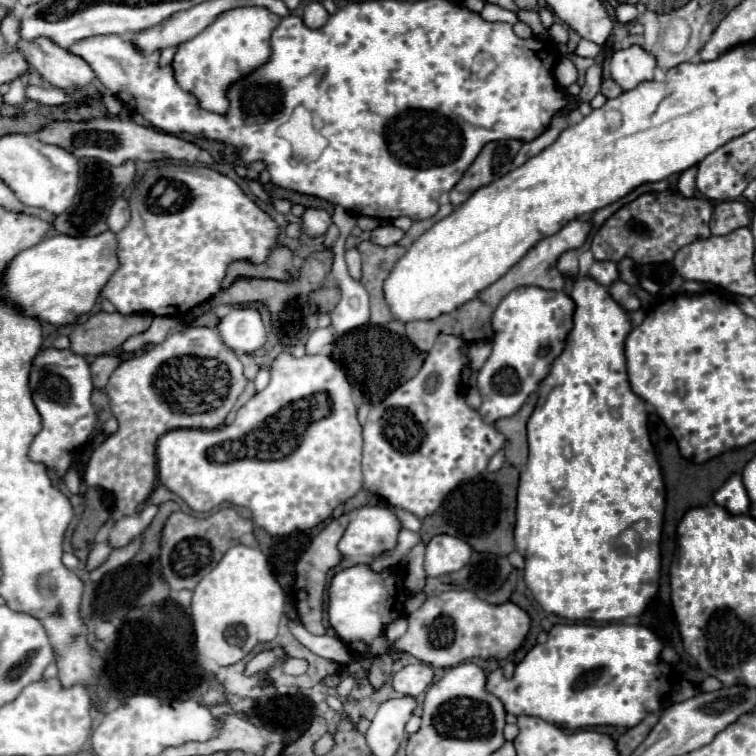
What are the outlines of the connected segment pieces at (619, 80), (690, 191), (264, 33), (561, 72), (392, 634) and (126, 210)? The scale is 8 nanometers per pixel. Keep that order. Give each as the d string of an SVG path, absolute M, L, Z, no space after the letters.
M640 46L616 50L610 58L610 76L622 90L632 90L640 82L654 78L656 60Z
M696 166L680 174L680 180L678 180L678 188L680 188L680 192L682 192L684 196L688 196L688 198L694 196L694 192L696 192L694 182L696 182Z
M260 6L234 8L220 14L210 26L206 26L198 36L180 44L172 68L176 82L182 90L194 94L200 106L210 112L224 114L228 110L228 86L266 64L270 58L270 34L280 24L280 16L272 14Z
M562 58L562 60L556 64L556 68L554 68L554 76L556 76L556 82L566 88L566 86L570 86L570 84L574 84L574 82L578 80L578 70L576 70L576 66L572 64L572 60Z
M400 616L396 622L392 622L392 626L388 626L388 638L394 642L396 638L400 638L404 632L406 632L406 626L408 626L408 620L406 616Z
M118 198L108 210L108 228L112 232L120 232L128 224L128 220L130 220L130 206L124 198Z

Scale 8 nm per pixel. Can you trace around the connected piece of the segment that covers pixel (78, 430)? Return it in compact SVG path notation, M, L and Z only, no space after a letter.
M46 348L32 362L30 390L32 400L42 416L42 430L30 446L30 458L36 462L44 462L50 470L56 470L60 476L64 476L72 464L74 452L86 444L98 420L90 402L90 366L82 356L76 356L70 350Z

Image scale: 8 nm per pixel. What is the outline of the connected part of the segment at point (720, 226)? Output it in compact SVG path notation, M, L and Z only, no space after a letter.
M720 202L714 206L714 214L710 220L710 232L716 236L724 236L736 228L750 224L750 212L746 204L734 202L738 208L732 208L732 202Z

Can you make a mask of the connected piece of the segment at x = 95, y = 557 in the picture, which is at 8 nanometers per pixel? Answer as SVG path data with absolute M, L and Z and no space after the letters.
M106 542L94 544L92 550L90 550L90 554L88 554L88 560L86 560L86 570L92 572L96 566L100 566L100 564L108 558L110 552L112 552L112 548L110 548Z

